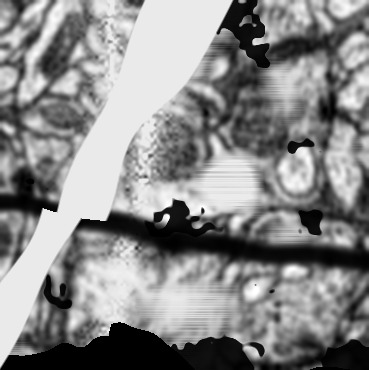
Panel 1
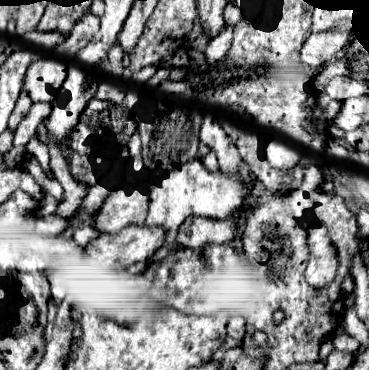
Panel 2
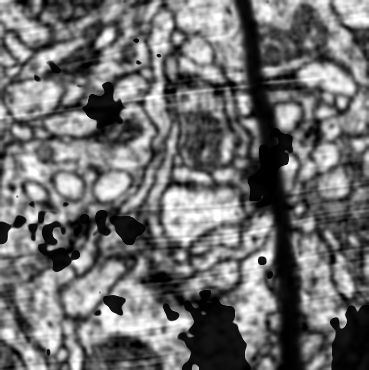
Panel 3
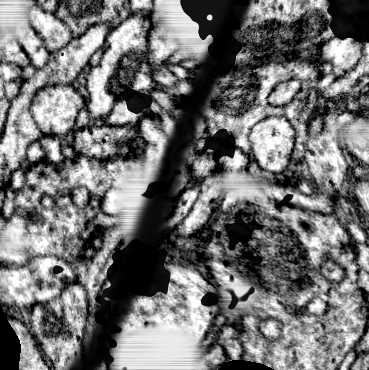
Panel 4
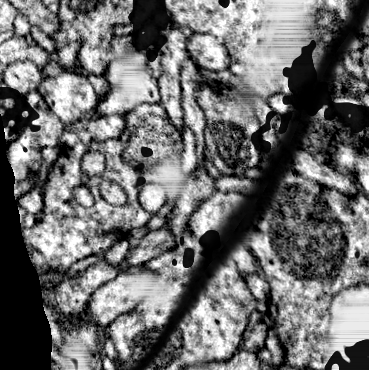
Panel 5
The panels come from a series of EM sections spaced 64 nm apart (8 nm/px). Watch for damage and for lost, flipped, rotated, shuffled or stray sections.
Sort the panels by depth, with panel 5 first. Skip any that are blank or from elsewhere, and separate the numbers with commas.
5, 3, 4, 1, 2

